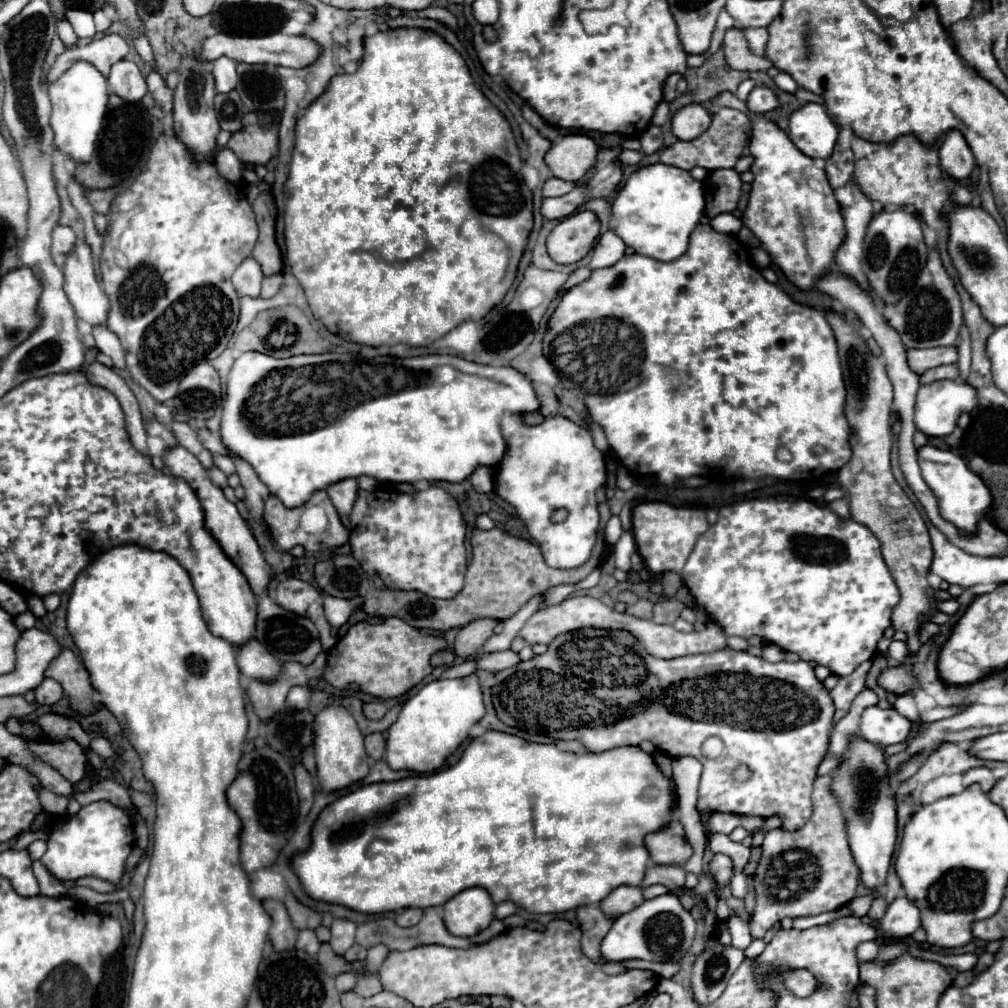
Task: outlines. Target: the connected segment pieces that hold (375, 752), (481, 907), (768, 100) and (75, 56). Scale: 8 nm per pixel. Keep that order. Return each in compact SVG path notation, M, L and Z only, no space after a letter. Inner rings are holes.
M372 733L372 735L368 735L368 737L364 739L364 743L366 743L368 757L370 757L372 761L382 759L382 753L384 753L384 749L386 749L386 741L384 741L384 735L382 735L382 733Z
M470 887L444 905L444 923L452 935L472 937L494 919L494 901L482 887Z
M756 85L752 89L752 93L748 95L746 107L748 107L750 113L768 113L768 111L778 107L778 99L776 99L776 95L774 95L774 91L770 87Z
M104 35L100 39L94 39L90 41L86 47L70 47L66 49L64 53L60 53L54 61L54 65L50 67L48 71L48 77L46 81L52 83L56 81L72 63L76 61L90 61L104 77L108 77L110 73L110 67L124 59L124 55L128 53L128 43L126 39L122 39L120 35Z

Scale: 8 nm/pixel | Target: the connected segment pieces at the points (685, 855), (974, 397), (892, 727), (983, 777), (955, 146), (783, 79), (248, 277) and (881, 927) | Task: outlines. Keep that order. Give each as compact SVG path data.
M672 821L664 831L648 835L646 847L654 865L684 865L692 857L692 847L678 821Z
M934 381L918 389L914 423L918 431L922 431L928 437L946 437L956 429L960 413L970 413L976 405L978 405L978 391L966 381Z
M868 707L860 719L860 735L880 745L902 743L912 729L912 721L900 715L896 709Z
M974 767L974 769L970 769L970 771L964 773L964 785L968 787L968 785L974 785L974 783L978 783L984 793L988 793L994 787L996 779L992 777L992 773L990 773L988 767Z
M952 129L944 135L940 143L940 165L958 181L970 177L974 169L974 155L960 131Z
M778 73L778 75L774 77L774 83L776 83L782 91L786 91L786 93L794 93L794 91L798 89L796 81L794 81L788 73Z
M252 257L244 259L244 263L232 275L232 283L234 283L238 295L248 295L248 297L260 295L262 279L264 279L262 269L260 269L258 261L252 259Z
M898 897L886 911L886 915L876 923L876 929L892 939L902 939L912 935L920 927L920 911L908 897Z

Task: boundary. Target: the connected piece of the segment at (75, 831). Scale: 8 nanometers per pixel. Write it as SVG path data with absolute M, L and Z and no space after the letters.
M96 801L82 807L72 819L55 818L51 825L48 851L40 859L52 875L58 879L80 879L80 877L100 877L112 883L120 883L124 875L126 857L132 851L132 821L128 813L112 805L110 801Z

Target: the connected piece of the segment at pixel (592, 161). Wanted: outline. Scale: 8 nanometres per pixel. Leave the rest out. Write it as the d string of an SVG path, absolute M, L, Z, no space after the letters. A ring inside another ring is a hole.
M564 135L546 155L546 165L554 177L564 181L580 181L590 167L596 165L598 145L588 135Z

